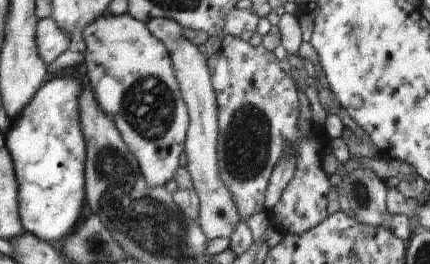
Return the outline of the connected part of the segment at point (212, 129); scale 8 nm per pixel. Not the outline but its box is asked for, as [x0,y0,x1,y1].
[146,18,241,240]

